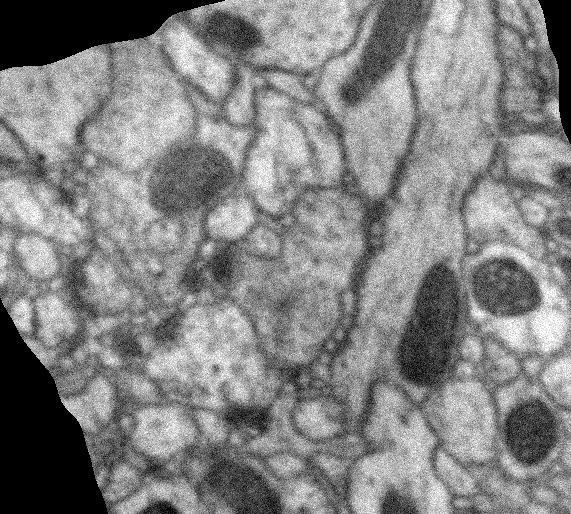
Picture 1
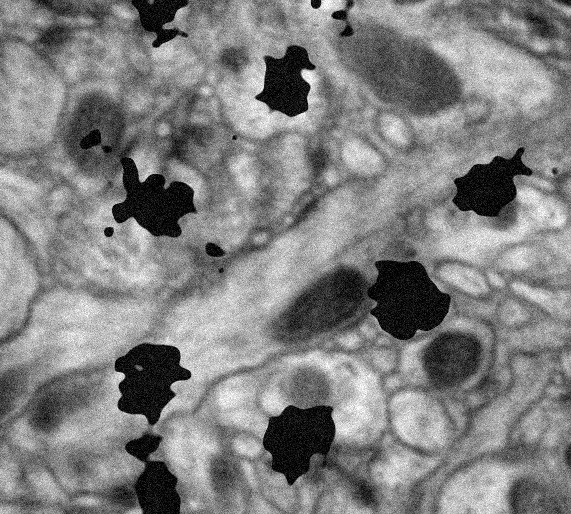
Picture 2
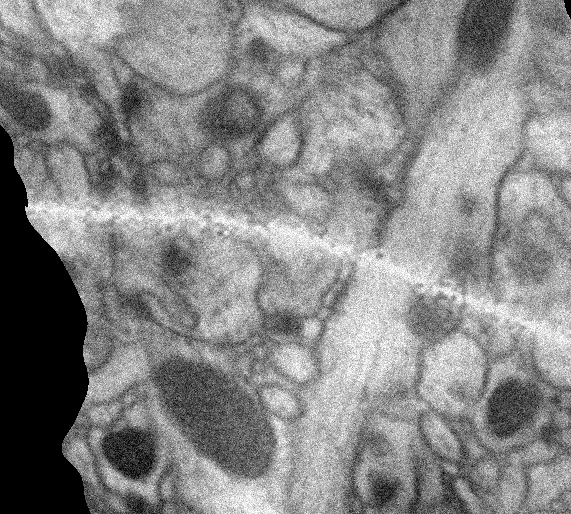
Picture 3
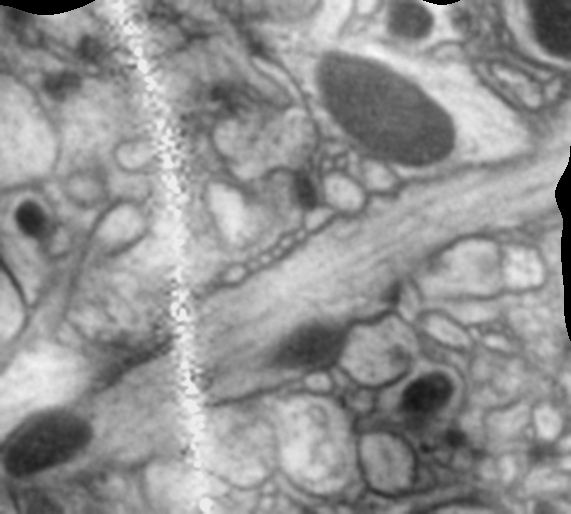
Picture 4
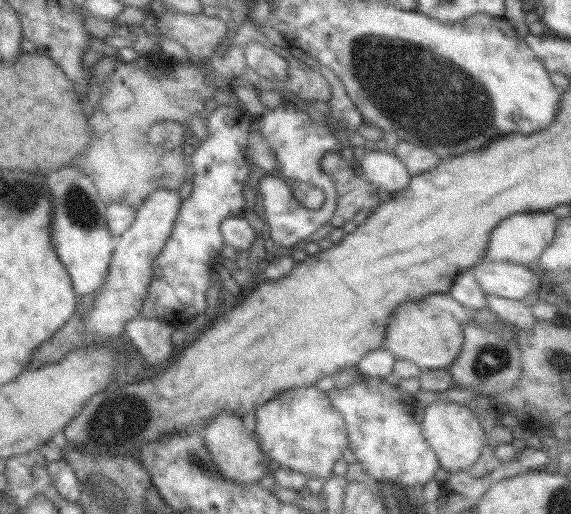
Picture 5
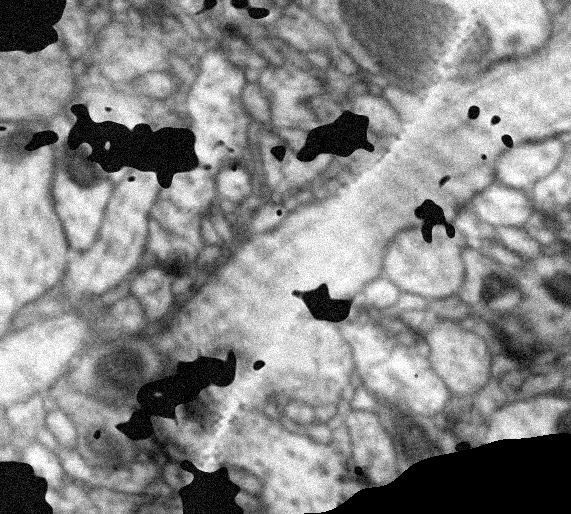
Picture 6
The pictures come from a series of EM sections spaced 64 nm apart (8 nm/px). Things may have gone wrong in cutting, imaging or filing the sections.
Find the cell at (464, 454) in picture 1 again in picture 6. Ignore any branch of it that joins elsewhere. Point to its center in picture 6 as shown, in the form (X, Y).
(428, 261)

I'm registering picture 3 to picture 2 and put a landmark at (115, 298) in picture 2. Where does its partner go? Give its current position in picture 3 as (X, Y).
(398, 96)

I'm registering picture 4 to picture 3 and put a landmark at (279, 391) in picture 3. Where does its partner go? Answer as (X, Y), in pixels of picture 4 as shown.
(371, 176)

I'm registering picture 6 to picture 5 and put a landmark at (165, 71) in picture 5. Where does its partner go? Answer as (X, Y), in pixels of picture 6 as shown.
(155, 21)

